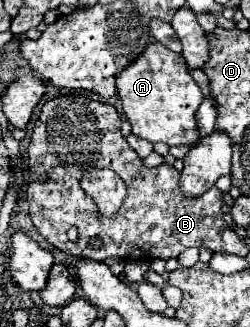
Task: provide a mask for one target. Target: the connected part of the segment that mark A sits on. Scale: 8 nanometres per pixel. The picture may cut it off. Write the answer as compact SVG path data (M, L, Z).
M150 43L128 69L116 77L118 95L124 105L124 113L132 125L132 133L150 143L166 145L196 145L200 131L196 125L196 109L202 103L202 91L190 75L182 55L168 51L162 43Z

